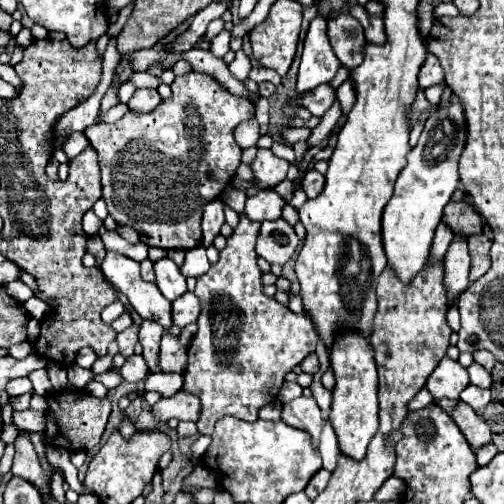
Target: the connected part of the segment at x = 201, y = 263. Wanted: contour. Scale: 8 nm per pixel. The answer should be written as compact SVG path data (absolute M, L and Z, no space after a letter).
M202 245L186 251L186 259L180 267L180 273L184 277L198 277L202 275L204 271L208 271L210 263L208 263L208 257L206 257L206 249Z

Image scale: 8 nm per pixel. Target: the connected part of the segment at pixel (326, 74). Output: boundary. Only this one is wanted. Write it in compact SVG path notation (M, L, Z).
M316 17L310 23L310 29L304 39L304 51L298 71L296 97L302 97L316 89L322 83L330 83L340 69L340 61L336 59L328 35L326 35L326 19Z

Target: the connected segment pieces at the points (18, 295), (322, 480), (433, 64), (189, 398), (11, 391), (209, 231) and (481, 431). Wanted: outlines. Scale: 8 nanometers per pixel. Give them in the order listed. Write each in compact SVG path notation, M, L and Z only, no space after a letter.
M12 281L12 283L8 283L6 285L6 291L8 291L8 295L12 295L16 301L20 301L20 303L24 303L26 299L30 299L34 293L22 283L22 281Z
M326 469L316 471L316 473L312 475L312 479L308 481L304 493L306 493L310 499L316 499L316 495L318 495L318 493L326 487L326 483L328 483L328 475L330 475L330 471L326 471Z
M430 51L426 53L426 59L420 67L420 73L418 73L418 83L422 89L430 87L430 85L436 85L444 79L444 71L440 67L440 61L436 59L436 55L432 55Z
M178 391L176 395L158 401L152 407L152 417L162 423L166 423L172 417L178 421L196 421L198 411L200 401L194 395L182 395L182 391Z
M20 377L20 379L12 379L6 387L8 395L22 395L22 393L28 393L32 389L32 381L28 377Z
M214 199L204 207L204 217L202 217L202 243L204 247L210 247L214 237L220 233L220 227L224 225L224 203L220 199Z
M458 401L456 409L452 411L450 417L454 419L454 423L462 431L462 435L468 439L472 451L478 451L482 445L486 445L486 443L492 441L490 429L488 429L486 421L480 415L476 415L474 411L470 411L470 407L466 403Z

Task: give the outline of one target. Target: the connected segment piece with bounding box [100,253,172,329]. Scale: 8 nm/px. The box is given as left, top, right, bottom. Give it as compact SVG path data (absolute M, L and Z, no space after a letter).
M106 253L102 261L104 277L118 287L142 319L160 323L164 329L172 327L172 305L154 283L144 283L140 277L140 263L118 253Z

